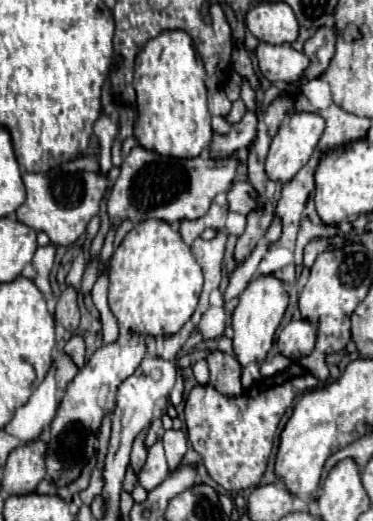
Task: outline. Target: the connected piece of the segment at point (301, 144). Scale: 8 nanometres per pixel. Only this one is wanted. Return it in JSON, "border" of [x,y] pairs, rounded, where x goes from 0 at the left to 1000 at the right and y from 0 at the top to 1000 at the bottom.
{"border":[[[783,217],[745,248],[729,278],[724,278],[724,294],[713,301],[713,336],[718,344],[740,347],[740,351],[772,351],[831,305],[858,259],[869,255],[869,228],[847,217]]]}

